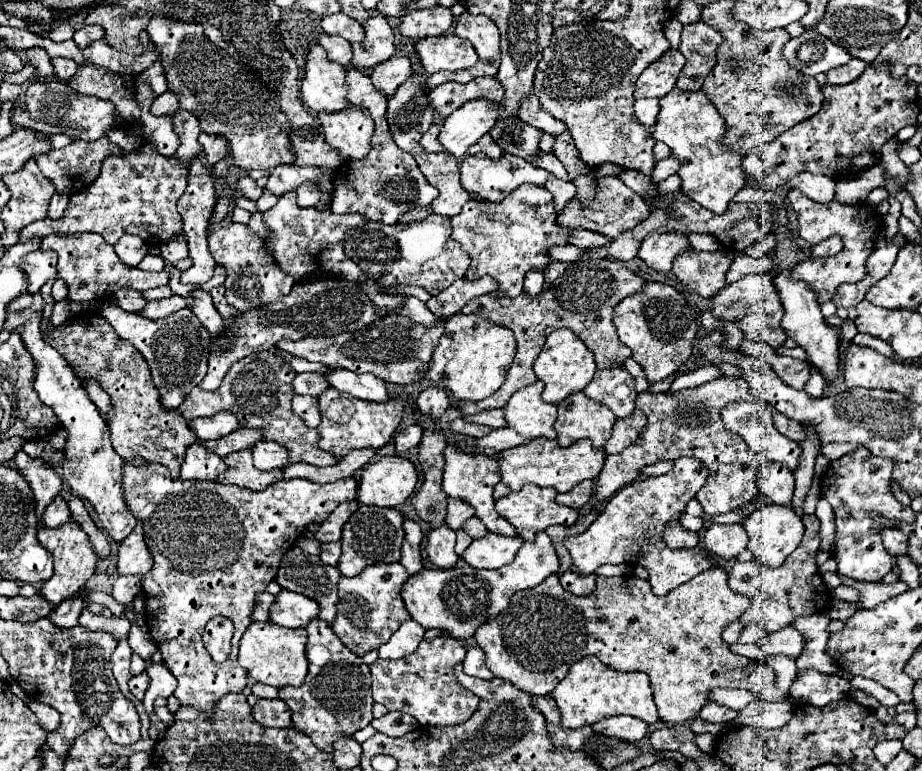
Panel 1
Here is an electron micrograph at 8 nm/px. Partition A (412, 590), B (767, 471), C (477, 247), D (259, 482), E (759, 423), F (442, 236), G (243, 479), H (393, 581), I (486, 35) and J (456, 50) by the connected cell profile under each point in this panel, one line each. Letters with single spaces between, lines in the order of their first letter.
A
B
C
D G
E
F
H
I
J

